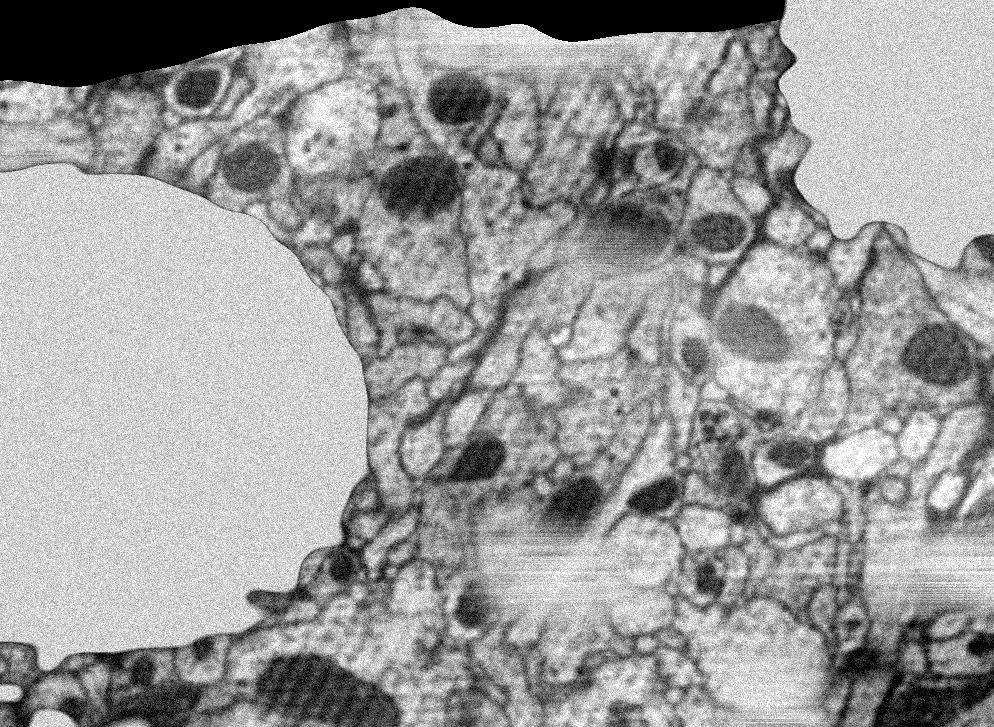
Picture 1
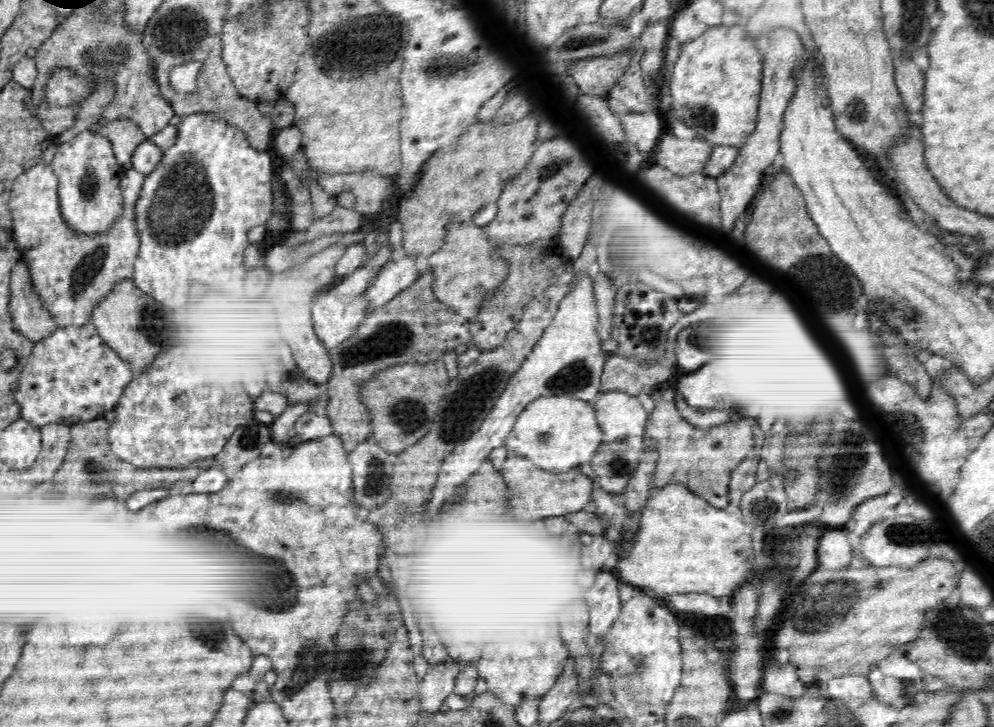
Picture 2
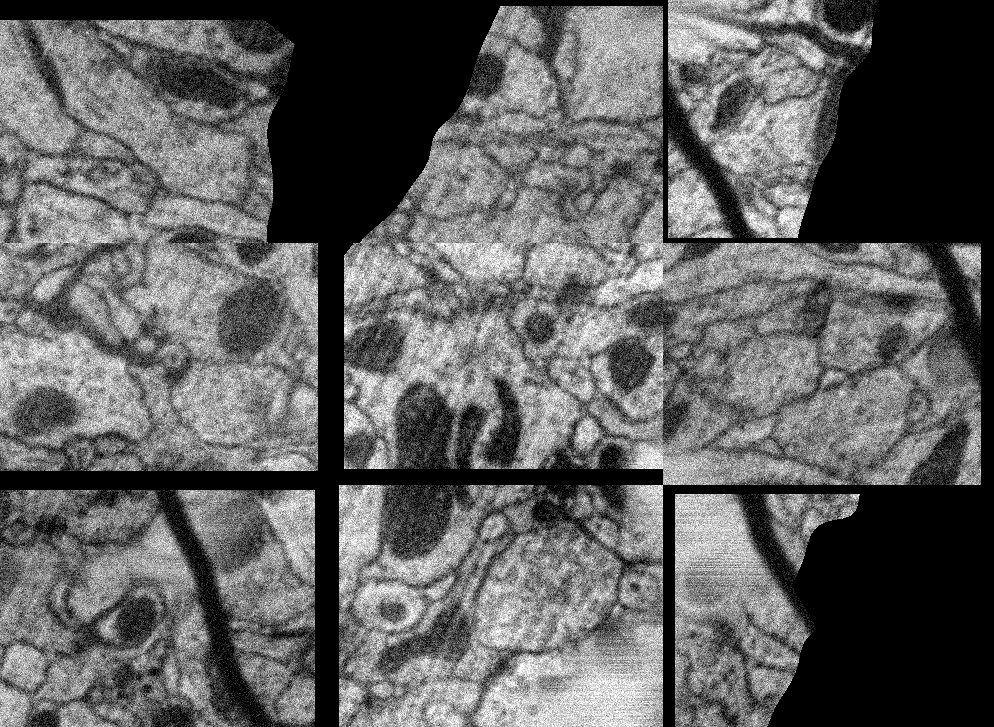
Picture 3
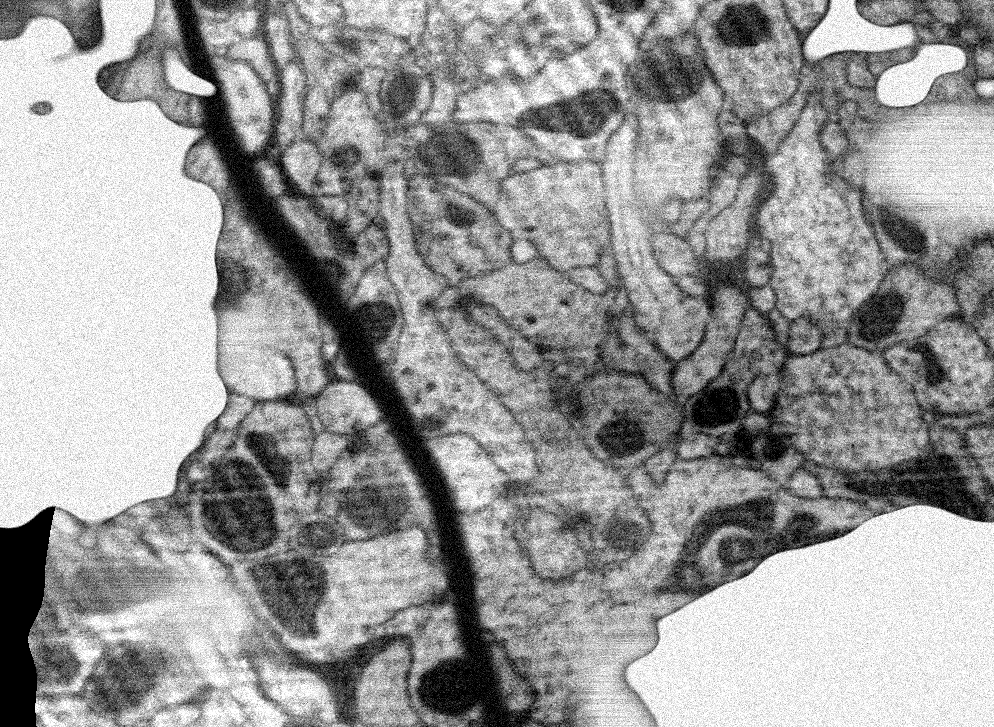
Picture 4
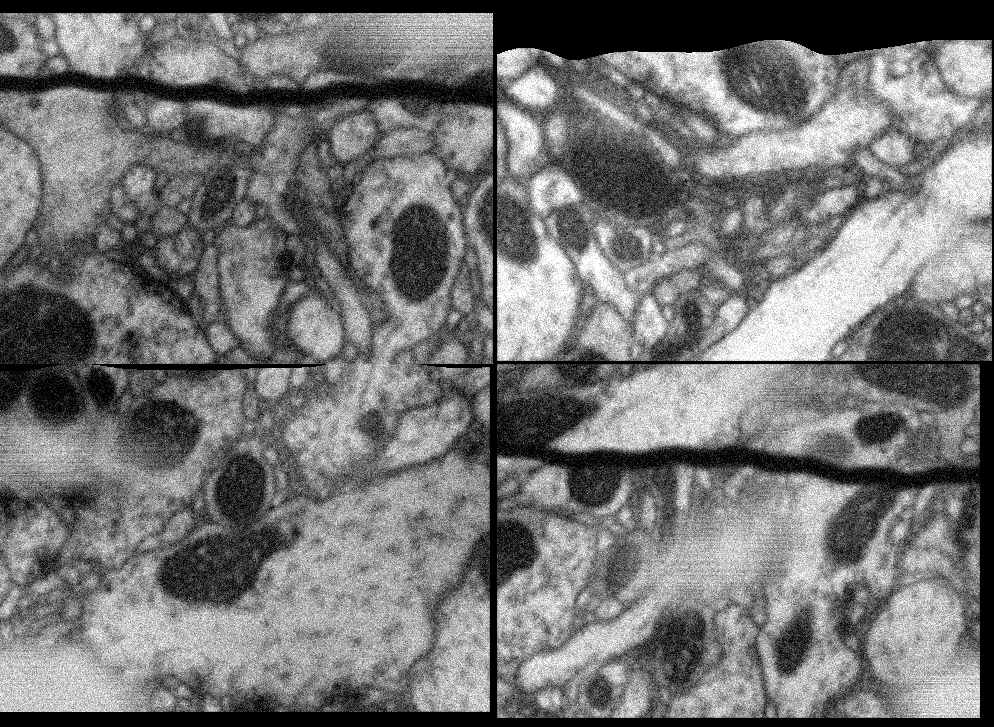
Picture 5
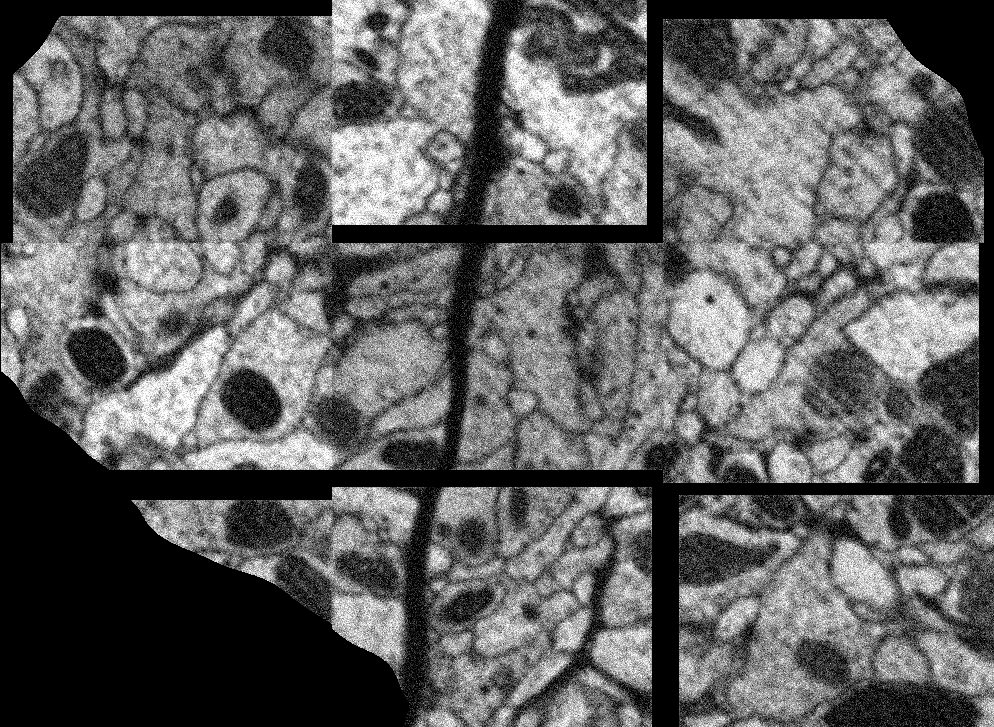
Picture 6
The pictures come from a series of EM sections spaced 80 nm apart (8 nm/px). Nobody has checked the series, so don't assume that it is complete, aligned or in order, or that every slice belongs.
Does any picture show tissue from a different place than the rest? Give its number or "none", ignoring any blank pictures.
5

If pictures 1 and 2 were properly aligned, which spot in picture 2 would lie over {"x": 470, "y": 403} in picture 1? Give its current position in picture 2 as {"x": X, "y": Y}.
{"x": 383, "y": 282}

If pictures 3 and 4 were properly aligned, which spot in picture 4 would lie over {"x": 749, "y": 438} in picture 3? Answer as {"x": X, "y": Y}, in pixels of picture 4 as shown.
{"x": 614, "y": 289}

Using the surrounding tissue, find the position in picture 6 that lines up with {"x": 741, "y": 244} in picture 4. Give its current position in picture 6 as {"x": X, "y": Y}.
{"x": 426, "y": 255}

